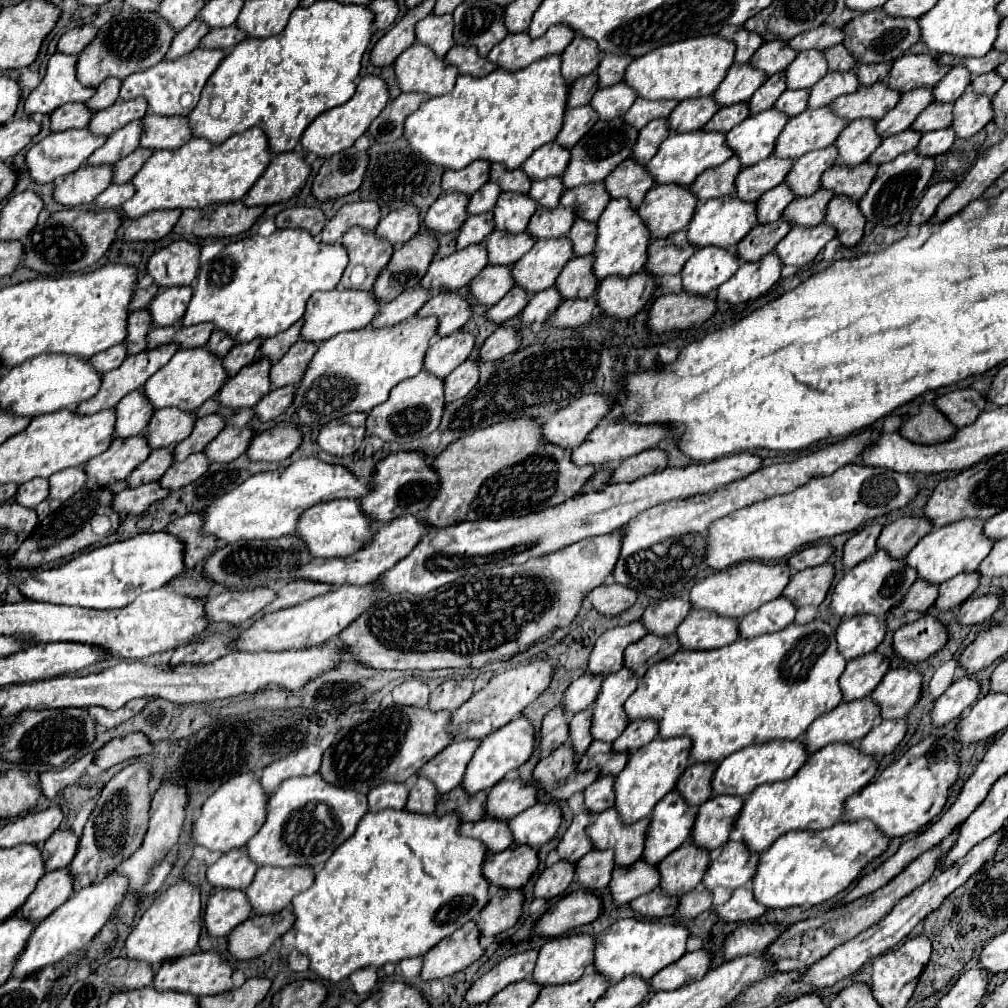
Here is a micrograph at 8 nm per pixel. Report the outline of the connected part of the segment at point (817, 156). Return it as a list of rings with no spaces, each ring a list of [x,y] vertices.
[[[831,144],[823,150],[813,150],[799,160],[795,160],[785,182],[791,186],[795,196],[811,196],[821,188],[821,174],[835,166],[837,146]]]

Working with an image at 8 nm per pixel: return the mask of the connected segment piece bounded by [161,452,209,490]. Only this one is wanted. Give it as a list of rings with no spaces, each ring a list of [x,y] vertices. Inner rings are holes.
[[[203,452],[193,454],[183,462],[175,462],[161,478],[161,486],[169,490],[179,490],[201,478],[207,472],[207,468],[209,468],[209,458]]]

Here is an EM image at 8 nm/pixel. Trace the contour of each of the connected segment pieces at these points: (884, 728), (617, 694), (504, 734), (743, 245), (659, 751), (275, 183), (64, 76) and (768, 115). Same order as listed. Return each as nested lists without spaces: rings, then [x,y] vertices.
[[[907,718],[901,720],[881,720],[861,742],[859,748],[865,754],[885,756],[895,750],[895,746],[905,738],[909,730]]]
[[[629,668],[603,678],[603,686],[593,710],[591,734],[595,740],[613,742],[627,728],[629,718],[625,716],[623,704],[637,690],[637,682],[637,676]]]
[[[519,716],[519,718],[511,720],[509,724],[505,724],[503,728],[499,728],[497,732],[485,736],[467,766],[467,772],[463,778],[465,790],[479,792],[479,790],[493,788],[497,782],[501,782],[505,778],[507,772],[523,766],[531,758],[533,748],[535,748],[535,726],[529,720],[525,720],[525,716]]]
[[[777,220],[773,224],[757,224],[739,244],[737,254],[745,262],[761,260],[761,256],[775,250],[779,240],[791,230],[793,226],[787,220]]]
[[[679,736],[677,740],[653,740],[649,744],[645,744],[643,748],[635,750],[629,756],[627,766],[623,768],[623,772],[617,776],[615,780],[615,808],[619,812],[619,816],[623,818],[623,822],[631,824],[639,818],[645,818],[653,812],[655,804],[669,794],[681,772],[689,766],[689,736]]]
[[[285,152],[275,156],[265,174],[247,192],[247,206],[271,206],[281,200],[289,200],[301,192],[307,178],[311,176],[311,166],[305,162],[305,152]]]
[[[55,52],[47,64],[47,74],[41,80],[41,84],[27,96],[25,100],[25,112],[31,116],[35,112],[39,114],[51,114],[53,110],[57,110],[59,106],[67,104],[67,102],[87,102],[93,96],[93,88],[83,86],[77,80],[77,72],[75,72],[75,64],[77,64],[77,56],[69,56],[63,52]]]
[[[777,108],[759,112],[757,116],[745,118],[727,134],[727,144],[739,156],[741,166],[753,166],[773,154],[777,136],[789,122],[789,116]]]

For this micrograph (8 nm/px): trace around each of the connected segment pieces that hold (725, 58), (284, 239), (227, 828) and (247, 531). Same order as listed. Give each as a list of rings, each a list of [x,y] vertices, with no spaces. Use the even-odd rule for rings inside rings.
[[[717,34],[667,44],[633,60],[627,66],[625,82],[631,88],[637,88],[639,96],[647,100],[669,100],[669,98],[685,100],[697,96],[711,96],[719,88],[729,66],[733,64],[735,50],[737,50],[735,42],[725,40]]]
[[[299,228],[275,230],[267,238],[243,238],[227,244],[215,262],[201,264],[193,286],[191,304],[179,322],[193,326],[213,322],[225,330],[237,344],[255,338],[271,338],[293,326],[303,314],[309,296],[317,290],[337,288],[349,262],[343,244],[323,244]]]
[[[255,772],[233,776],[209,800],[205,800],[201,808],[201,816],[197,818],[191,832],[193,842],[219,852],[229,852],[231,848],[245,846],[257,834],[257,828],[265,824],[267,800],[269,794],[261,788],[259,776]]]
[[[303,458],[287,468],[275,472],[259,472],[239,484],[235,490],[223,494],[213,504],[205,506],[203,512],[203,534],[211,534],[225,544],[237,540],[271,540],[287,536],[295,530],[299,516],[321,502],[337,498],[353,498],[369,492],[369,482],[359,482],[343,466],[321,462],[319,458]]]

